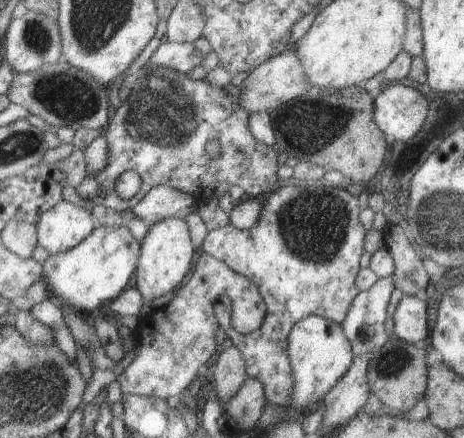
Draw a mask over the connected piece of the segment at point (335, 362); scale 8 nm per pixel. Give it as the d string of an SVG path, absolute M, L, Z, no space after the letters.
M308 315L294 324L288 335L287 353L295 380L292 407L297 414L304 412L311 400L325 395L346 374L355 357L342 325L320 315Z

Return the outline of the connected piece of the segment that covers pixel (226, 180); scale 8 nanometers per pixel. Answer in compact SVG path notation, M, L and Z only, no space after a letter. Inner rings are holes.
M144 67L131 79L130 94L118 110L113 110L109 123L104 129L110 150L109 165L97 175L88 175L78 185L82 197L88 197L93 205L102 204L118 212L134 208L155 186L166 185L195 194L200 204L219 200L231 186L241 186L245 197L263 199L283 183L278 178L278 156L270 145L258 142L249 127L250 113L243 109L239 97L232 96L224 87L208 84L206 80L193 80L187 73L166 67ZM208 140L220 143L221 152L218 158L211 160L206 153ZM127 170L134 170L141 178L139 192L129 200L122 200L115 191L116 180Z

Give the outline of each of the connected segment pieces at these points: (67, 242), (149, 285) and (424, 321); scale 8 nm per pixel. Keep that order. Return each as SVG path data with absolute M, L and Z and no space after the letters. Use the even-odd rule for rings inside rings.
M64 200L42 215L39 239L55 255L80 246L95 228L92 213L86 207Z
M176 217L165 218L164 220L156 222L156 224L150 226L146 236L141 241L142 254L137 268L136 288L142 295L143 304L151 305L154 298L160 298L163 294L166 294L170 290L174 290L174 288L186 278L186 274L188 274L190 268L192 268L194 252L200 252L200 250L196 250L194 243L190 239L188 223L184 219Z
M406 295L398 303L394 313L394 336L414 344L418 340L427 341L428 336L427 302L415 295Z

